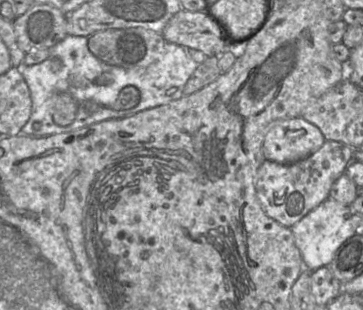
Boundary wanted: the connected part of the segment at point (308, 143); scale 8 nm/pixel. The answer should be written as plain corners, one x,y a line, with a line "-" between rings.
302,117
278,120
266,132
263,153
265,160
289,164
316,152
325,141
320,129

